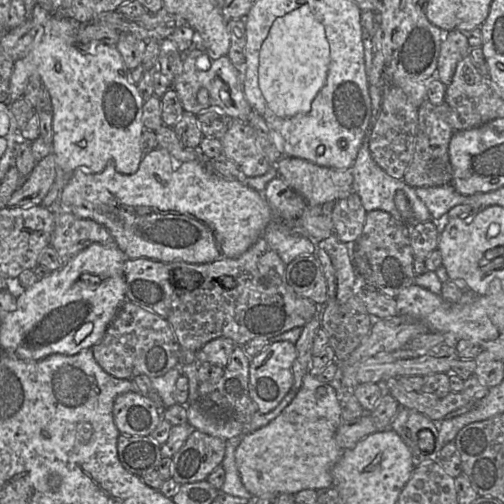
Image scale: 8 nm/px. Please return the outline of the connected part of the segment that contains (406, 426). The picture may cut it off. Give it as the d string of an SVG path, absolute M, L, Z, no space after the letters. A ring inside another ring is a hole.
M401 407L394 417L390 428L397 432L412 454L412 462L415 467L424 463L438 462L438 457L444 442L439 440L438 422L430 420L425 415L405 407ZM423 429L429 429L436 437L435 449L430 454L425 454L419 449L418 434Z

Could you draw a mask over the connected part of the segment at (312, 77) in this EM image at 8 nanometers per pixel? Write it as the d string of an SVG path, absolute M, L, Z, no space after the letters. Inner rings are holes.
M308 4L276 18L260 49L258 67L258 85L269 109L281 118L307 113L313 99L326 82L330 55L324 26L316 20Z

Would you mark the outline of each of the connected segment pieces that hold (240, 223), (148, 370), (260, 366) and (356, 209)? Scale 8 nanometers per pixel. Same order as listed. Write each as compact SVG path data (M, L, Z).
M163 148L144 154L133 174L118 173L113 162L101 173L77 167L62 189L59 203L77 217L105 226L127 259L148 258L166 263L178 260L203 264L237 258L263 237L267 225L274 219L262 193L237 179L227 179L206 169L201 161L179 161Z
M125 301L108 325L102 339L92 348L95 361L108 374L119 379L137 375L163 376L179 364L181 346L170 324L151 311Z
M278 341L250 359L250 393L259 413L266 414L275 409L292 388L296 357L295 344Z
M351 191L334 202L333 234L343 243L353 245L361 235L367 211L357 193Z

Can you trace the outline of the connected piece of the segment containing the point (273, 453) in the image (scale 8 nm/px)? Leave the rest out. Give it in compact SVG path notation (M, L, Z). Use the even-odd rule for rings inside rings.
M307 373L293 401L269 424L242 438L235 461L243 485L257 498L330 488L332 469L343 452L336 442L341 422L338 391Z

